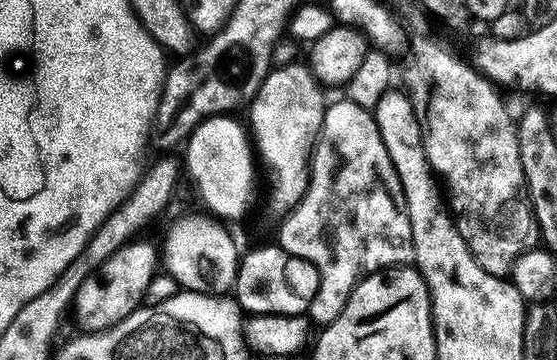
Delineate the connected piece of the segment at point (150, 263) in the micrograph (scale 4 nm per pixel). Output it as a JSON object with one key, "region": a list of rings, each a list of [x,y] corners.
{"region":[[[135,239],[129,245],[122,249],[116,250],[100,268],[93,273],[88,279],[84,279],[84,283],[79,287],[77,295],[74,297],[72,313],[78,316],[78,321],[86,331],[101,331],[112,328],[116,323],[120,323],[128,315],[132,315],[135,309],[143,304],[146,292],[148,291],[148,283],[152,283],[154,274],[160,269],[160,253],[150,241],[142,241],[143,239]]]}

